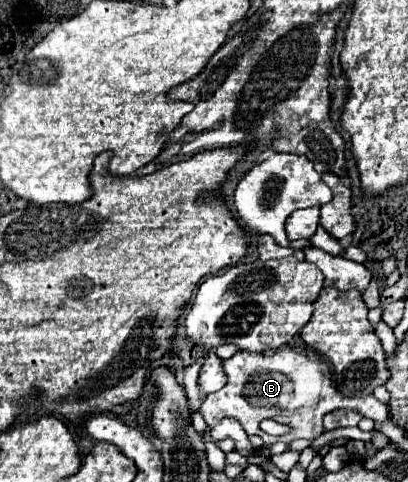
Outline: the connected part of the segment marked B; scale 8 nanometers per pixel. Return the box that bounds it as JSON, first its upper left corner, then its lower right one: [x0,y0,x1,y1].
[201,346,389,444]

